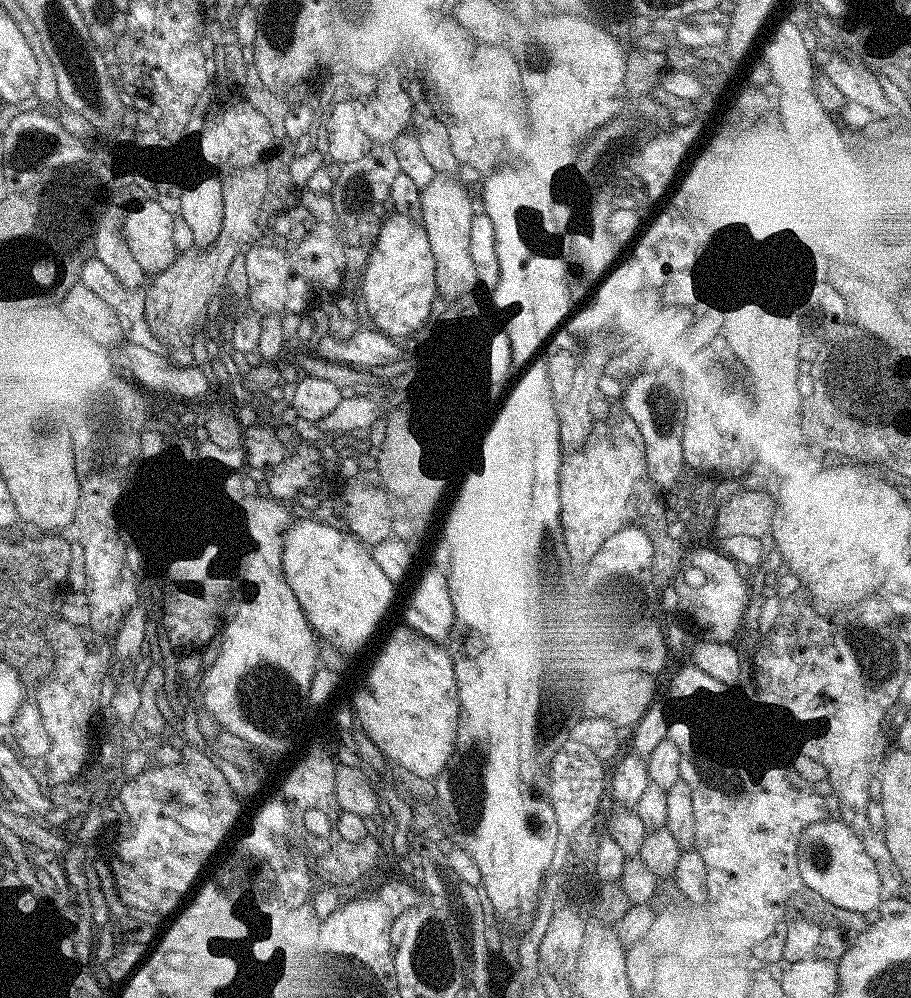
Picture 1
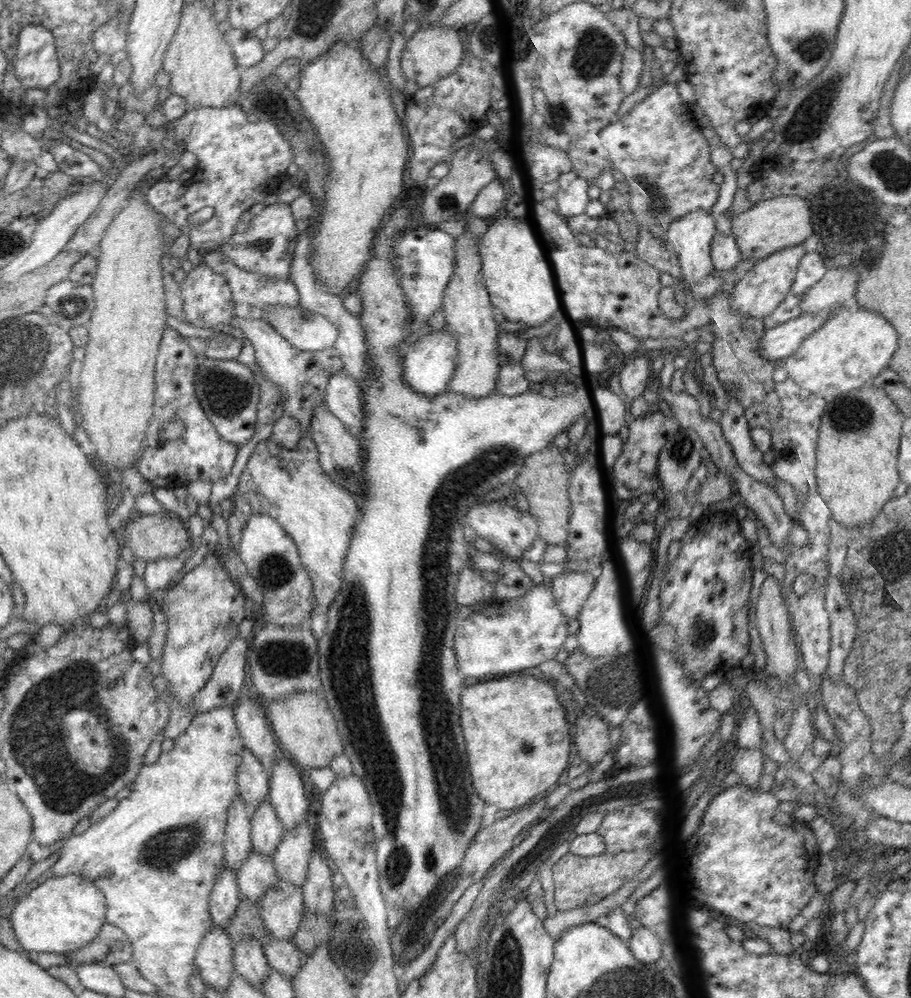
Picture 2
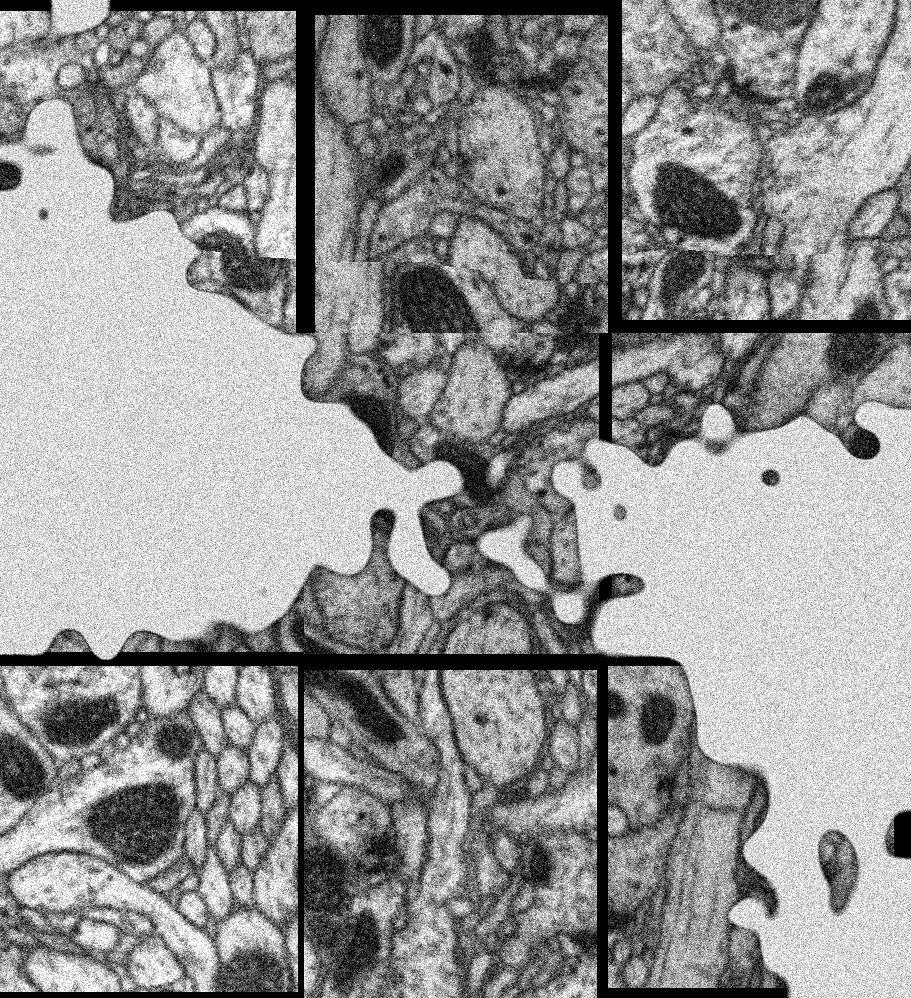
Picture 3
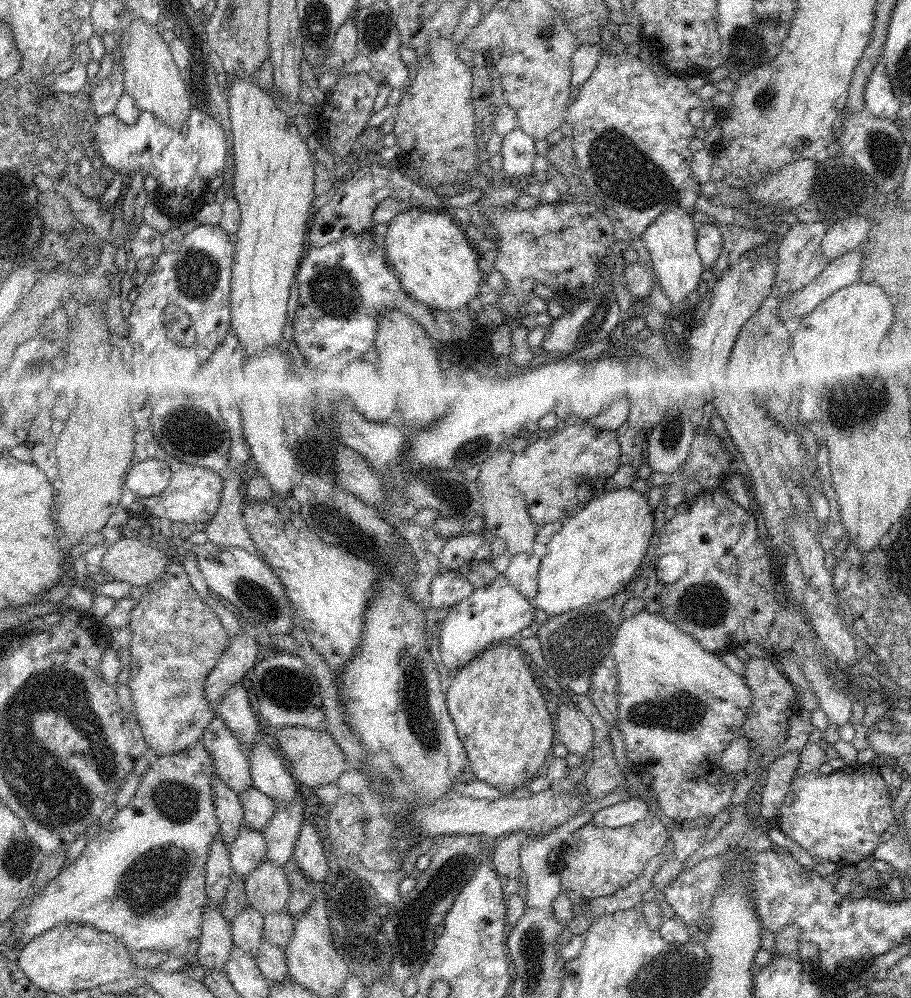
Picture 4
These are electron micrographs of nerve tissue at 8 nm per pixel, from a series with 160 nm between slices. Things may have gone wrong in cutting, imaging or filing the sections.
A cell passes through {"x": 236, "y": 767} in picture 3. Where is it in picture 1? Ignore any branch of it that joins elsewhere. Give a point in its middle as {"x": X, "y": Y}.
{"x": 661, "y": 853}

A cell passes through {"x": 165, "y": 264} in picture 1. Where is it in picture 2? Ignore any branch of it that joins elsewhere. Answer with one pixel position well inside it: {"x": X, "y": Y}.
{"x": 777, "y": 222}

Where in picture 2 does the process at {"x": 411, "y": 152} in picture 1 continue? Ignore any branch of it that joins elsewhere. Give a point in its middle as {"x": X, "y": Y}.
{"x": 487, "y": 206}

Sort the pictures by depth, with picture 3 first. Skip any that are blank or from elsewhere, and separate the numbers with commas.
3, 4, 2, 1

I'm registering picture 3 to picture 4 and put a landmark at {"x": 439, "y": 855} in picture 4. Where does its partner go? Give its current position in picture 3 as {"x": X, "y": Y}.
{"x": 409, "y": 842}

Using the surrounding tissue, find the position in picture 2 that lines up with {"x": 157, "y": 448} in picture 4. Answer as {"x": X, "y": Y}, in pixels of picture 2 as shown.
{"x": 182, "y": 398}

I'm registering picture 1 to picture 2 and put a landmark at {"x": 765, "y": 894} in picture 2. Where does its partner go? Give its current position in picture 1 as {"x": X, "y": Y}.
{"x": 142, "y": 884}

